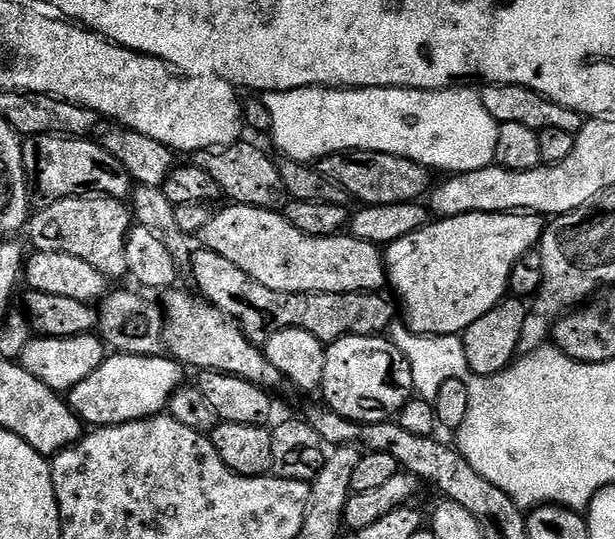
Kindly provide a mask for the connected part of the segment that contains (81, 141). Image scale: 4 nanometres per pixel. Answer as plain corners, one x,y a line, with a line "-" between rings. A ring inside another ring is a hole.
32,135
23,139
23,168
27,174
28,184
32,188
35,187
44,195
44,200
54,201
57,199
74,199
76,197
86,197
89,195
104,195
106,199
122,199
126,200
130,196
133,190
133,180
131,174
125,169
125,165
121,165
121,161
117,161
117,157
113,157
113,153
109,153
103,148
102,142
95,141
90,143
92,140
87,137
64,137
62,135

